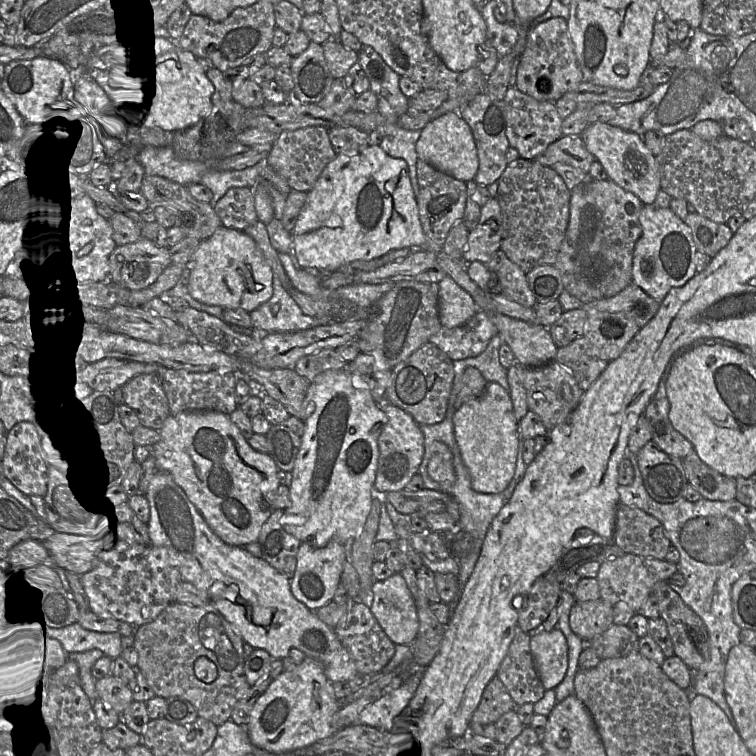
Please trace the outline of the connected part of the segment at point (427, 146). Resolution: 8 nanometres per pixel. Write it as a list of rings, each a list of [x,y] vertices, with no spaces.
[[[448,112],[429,122],[416,142],[416,154],[420,160],[456,179],[474,180],[479,166],[477,148],[469,125],[458,112]]]

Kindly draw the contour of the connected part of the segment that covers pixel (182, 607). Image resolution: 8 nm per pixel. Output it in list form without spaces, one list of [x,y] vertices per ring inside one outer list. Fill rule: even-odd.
[[[172,602],[156,617],[155,620],[140,627],[136,627],[133,635],[134,639],[132,647],[135,649],[138,657],[135,669],[144,677],[147,684],[153,690],[154,695],[163,699],[178,697],[187,700],[194,706],[200,718],[211,721],[217,727],[230,720],[235,705],[251,688],[245,675],[246,659],[243,651],[243,645],[245,642],[224,616],[211,605],[194,607],[183,603]]]

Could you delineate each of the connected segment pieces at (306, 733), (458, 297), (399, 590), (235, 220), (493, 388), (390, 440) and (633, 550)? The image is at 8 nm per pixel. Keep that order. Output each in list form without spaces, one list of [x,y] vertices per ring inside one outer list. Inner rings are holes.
[[[310,657],[295,669],[283,671],[255,703],[247,730],[251,743],[272,753],[286,753],[306,748],[333,735],[340,702],[323,665]]]
[[[444,277],[438,284],[438,311],[442,326],[454,328],[468,322],[478,306],[471,295],[451,277]]]
[[[400,573],[373,583],[365,603],[386,636],[395,645],[411,645],[419,618],[415,600]]]
[[[230,188],[214,210],[225,228],[244,231],[258,221],[253,188]]]
[[[489,382],[480,397],[467,401],[455,411],[454,435],[474,491],[499,494],[508,487],[516,468],[519,422],[514,416],[509,391],[496,382]]]
[[[378,403],[387,416],[378,437],[379,458],[374,487],[379,492],[403,490],[411,478],[418,472],[424,455],[424,436],[419,425],[411,415],[390,403]]]
[[[619,504],[613,542],[625,554],[665,560],[671,542],[656,518],[643,510]]]

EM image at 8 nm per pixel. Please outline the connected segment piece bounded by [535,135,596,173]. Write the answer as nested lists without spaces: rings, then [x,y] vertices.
[[[567,135],[553,142],[535,159],[544,166],[562,162],[588,173],[596,158],[587,150],[581,135]]]

